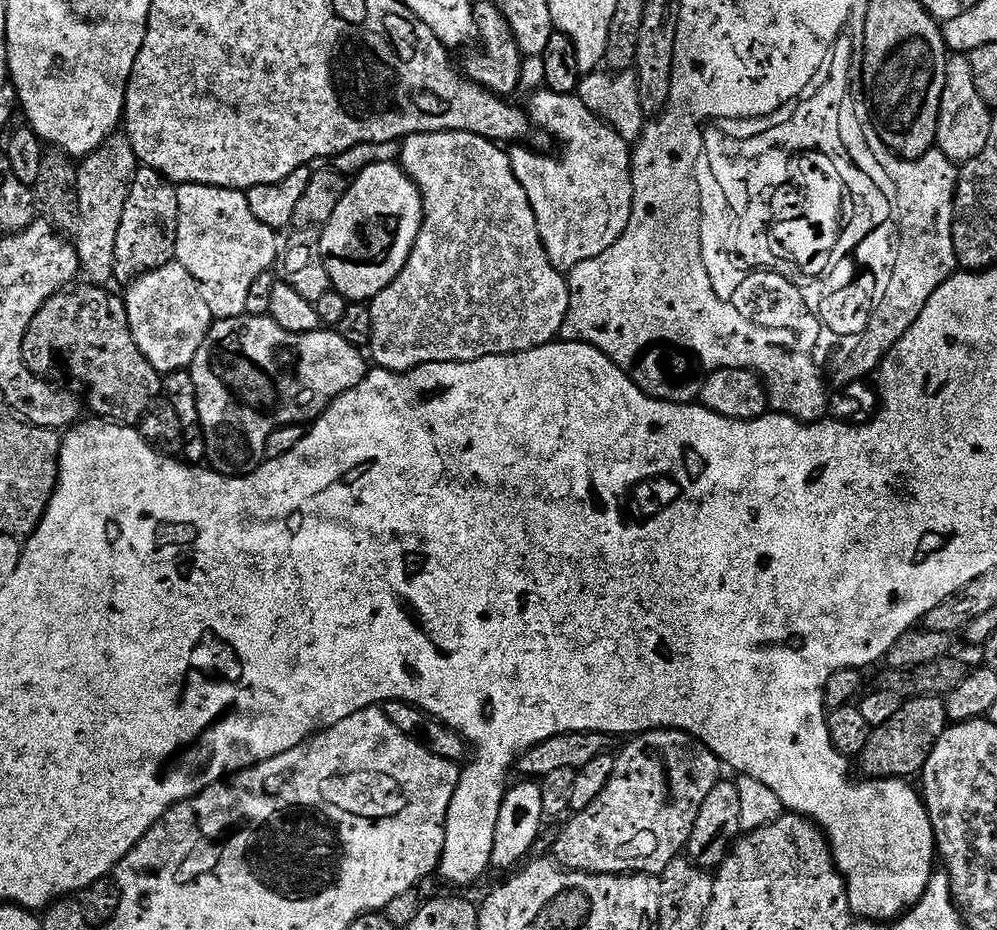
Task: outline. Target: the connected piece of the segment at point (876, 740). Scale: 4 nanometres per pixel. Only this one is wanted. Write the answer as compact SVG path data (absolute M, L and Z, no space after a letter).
M913 696L905 699L900 705L898 714L894 714L894 718L890 718L890 722L872 730L870 742L866 742L866 750L862 750L862 754L858 757L858 764L864 771L861 773L874 780L903 780L919 777L926 766L926 758L930 758L930 750L934 750L938 738L942 738L942 734L948 729L949 723L948 706L941 697Z

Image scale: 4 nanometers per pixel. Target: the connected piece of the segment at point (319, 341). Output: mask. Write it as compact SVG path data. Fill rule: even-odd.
M235 316L216 320L206 334L190 369L198 390L198 418L204 431L207 467L221 476L248 476L259 470L266 457L266 438L291 424L315 422L346 390L354 390L370 371L365 353L350 346L335 330L294 334L282 330L266 316Z

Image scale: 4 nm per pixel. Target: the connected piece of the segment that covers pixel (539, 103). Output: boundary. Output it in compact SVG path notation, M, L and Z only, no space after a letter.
M539 90L532 96L530 115L537 129L549 132L564 149L557 160L547 160L536 152L527 152L524 146L511 149L512 169L530 198L530 210L534 210L534 222L538 222L538 234L550 262L562 273L571 272L574 266L598 258L622 238L632 213L632 154L629 141L613 132L599 116L595 116L580 101L579 95L554 94Z

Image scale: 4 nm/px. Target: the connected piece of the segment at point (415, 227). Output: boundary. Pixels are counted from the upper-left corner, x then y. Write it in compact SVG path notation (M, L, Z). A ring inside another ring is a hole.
M399 163L366 166L349 183L338 210L320 232L320 253L333 289L349 302L371 302L406 266L423 220L418 186Z

